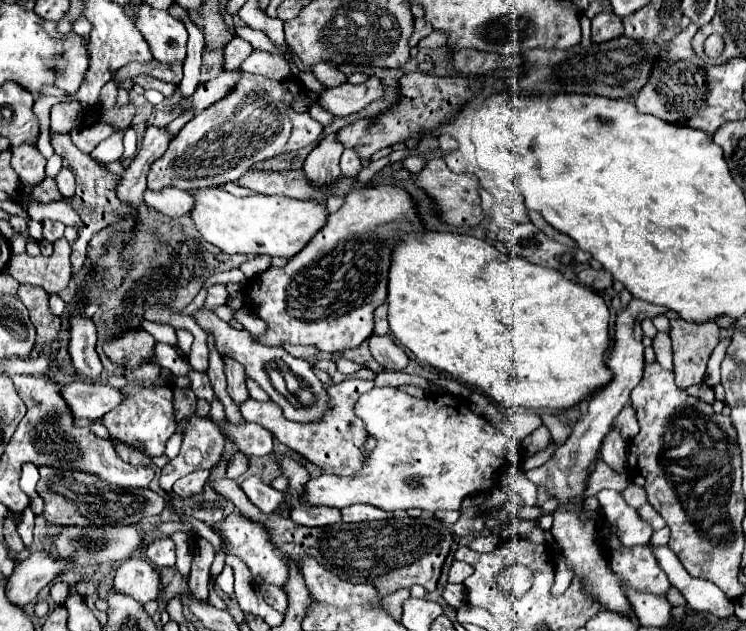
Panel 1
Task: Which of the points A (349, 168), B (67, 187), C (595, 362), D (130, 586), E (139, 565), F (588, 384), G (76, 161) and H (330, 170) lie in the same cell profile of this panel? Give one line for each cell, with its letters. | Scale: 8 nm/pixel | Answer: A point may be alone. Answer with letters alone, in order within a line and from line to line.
A
B
C F
D E
G
H

